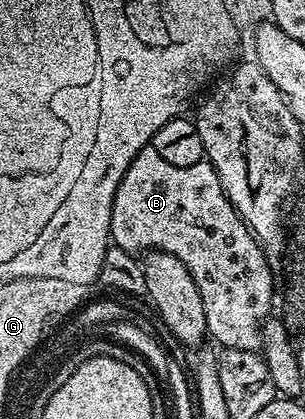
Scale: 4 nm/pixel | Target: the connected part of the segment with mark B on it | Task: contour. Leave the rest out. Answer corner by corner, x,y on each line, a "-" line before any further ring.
143,148
117,186
111,211
110,243
132,254
154,250
177,258
187,267
193,282
197,282
205,306
208,337
215,339
220,349
260,351
263,323
272,315
271,303
275,300
275,278
267,261
269,256
249,225
239,217
233,202
229,202
221,178
217,178
217,170
206,158
193,166
169,166
155,148

